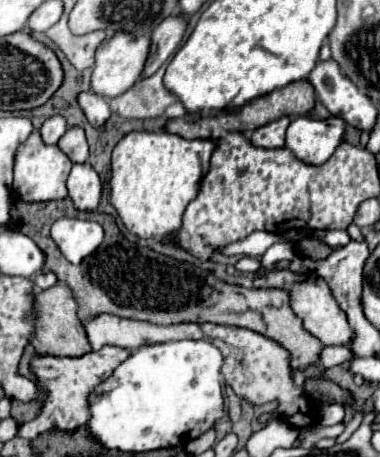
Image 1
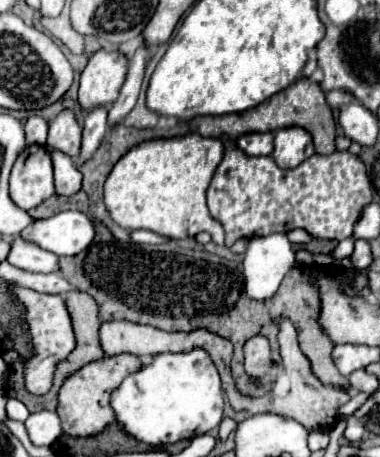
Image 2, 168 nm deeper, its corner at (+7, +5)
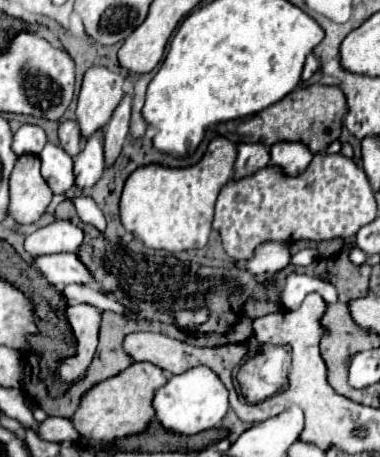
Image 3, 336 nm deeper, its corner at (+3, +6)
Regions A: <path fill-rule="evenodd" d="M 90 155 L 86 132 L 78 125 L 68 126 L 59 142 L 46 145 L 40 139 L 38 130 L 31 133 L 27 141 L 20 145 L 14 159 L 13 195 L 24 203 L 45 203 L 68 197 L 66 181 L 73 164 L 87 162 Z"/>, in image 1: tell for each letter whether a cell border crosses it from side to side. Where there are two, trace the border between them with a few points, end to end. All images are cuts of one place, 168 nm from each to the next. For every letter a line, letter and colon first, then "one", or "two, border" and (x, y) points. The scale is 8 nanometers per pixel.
A: two, border (56, 143), (56, 146), (74, 163)

